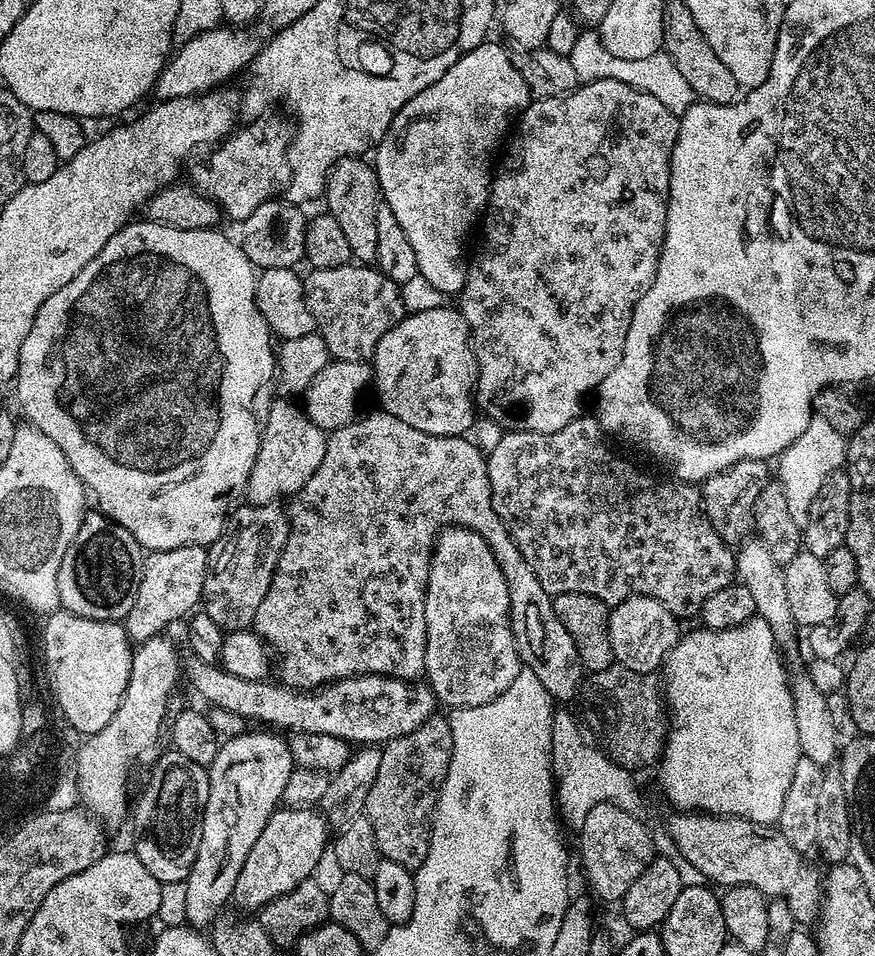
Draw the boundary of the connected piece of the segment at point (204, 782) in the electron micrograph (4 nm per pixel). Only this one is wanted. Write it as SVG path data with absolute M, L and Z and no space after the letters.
M175 750L164 752L156 760L140 801L135 801L132 828L136 831L136 857L158 878L161 886L182 884L187 880L198 854L200 827L207 802L208 769L195 764Z

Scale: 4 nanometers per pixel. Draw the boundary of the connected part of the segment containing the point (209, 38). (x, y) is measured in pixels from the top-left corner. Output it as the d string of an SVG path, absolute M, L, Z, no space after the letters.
M217 26L198 34L192 40L183 41L160 71L155 95L158 94L161 101L198 96L219 89L223 85L220 83L230 79L235 72L243 73L258 51L255 38L244 31L248 30L240 26Z

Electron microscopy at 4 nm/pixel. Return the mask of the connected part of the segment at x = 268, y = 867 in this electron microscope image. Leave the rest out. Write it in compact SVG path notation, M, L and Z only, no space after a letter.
M277 807L266 822L262 834L258 834L258 842L254 842L250 854L246 854L246 862L242 862L242 874L238 874L238 882L234 882L231 903L237 904L237 909L259 910L309 879L315 873L312 871L323 858L324 852L326 856L330 844L328 831L330 828L323 815L311 807Z

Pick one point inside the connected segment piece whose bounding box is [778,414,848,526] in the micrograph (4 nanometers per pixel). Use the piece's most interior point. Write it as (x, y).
(817, 452)

